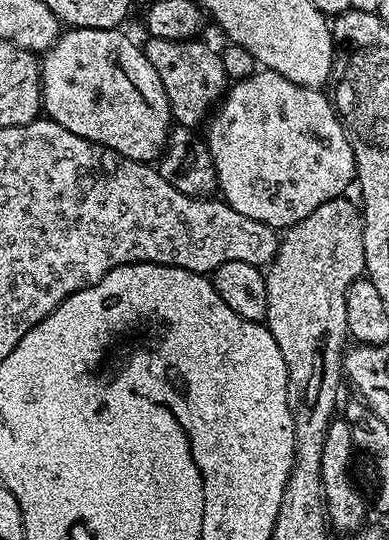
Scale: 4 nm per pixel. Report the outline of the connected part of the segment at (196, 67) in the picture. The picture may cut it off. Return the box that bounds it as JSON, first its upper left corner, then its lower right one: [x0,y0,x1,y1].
[142,38,230,128]

